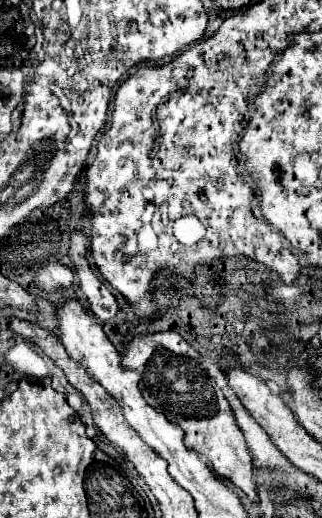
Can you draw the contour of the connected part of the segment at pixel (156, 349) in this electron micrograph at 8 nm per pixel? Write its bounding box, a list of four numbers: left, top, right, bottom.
[121,330,259,502]

